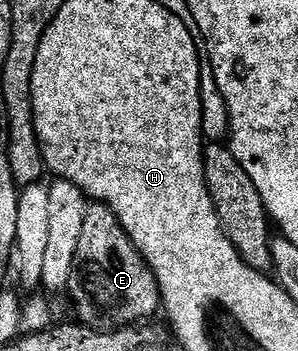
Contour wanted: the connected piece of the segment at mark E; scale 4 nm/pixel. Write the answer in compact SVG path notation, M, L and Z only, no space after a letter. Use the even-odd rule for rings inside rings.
M93 202L85 209L83 231L79 250L75 250L67 296L73 299L76 319L100 332L132 328L152 321L149 319L162 311L161 291L155 274L131 242L127 230L123 230L119 218L115 218L106 204Z

